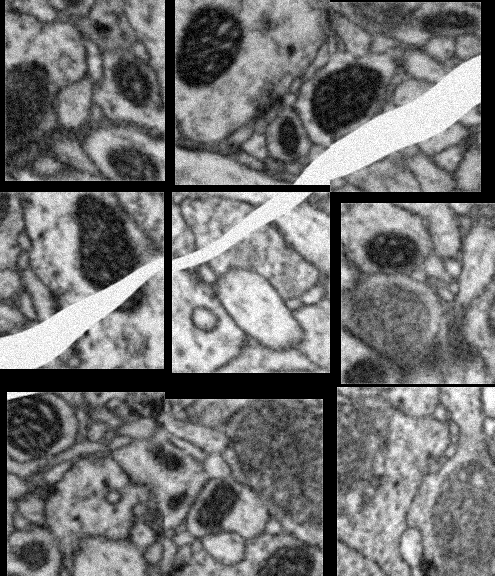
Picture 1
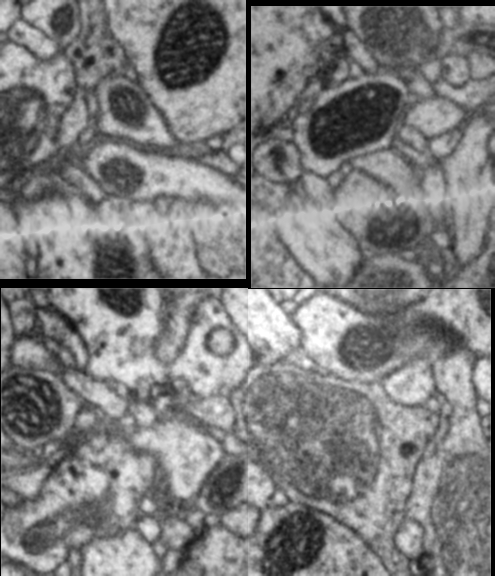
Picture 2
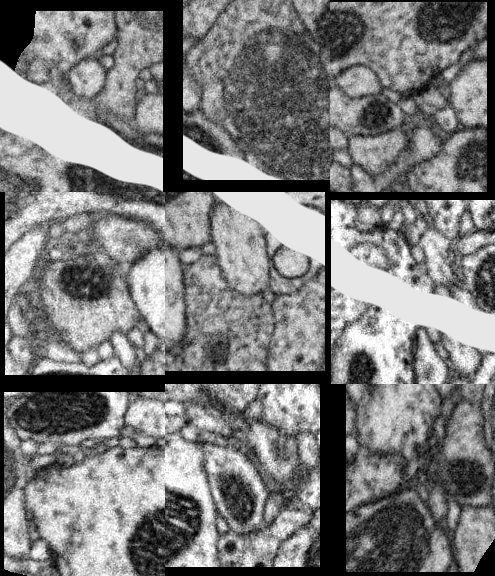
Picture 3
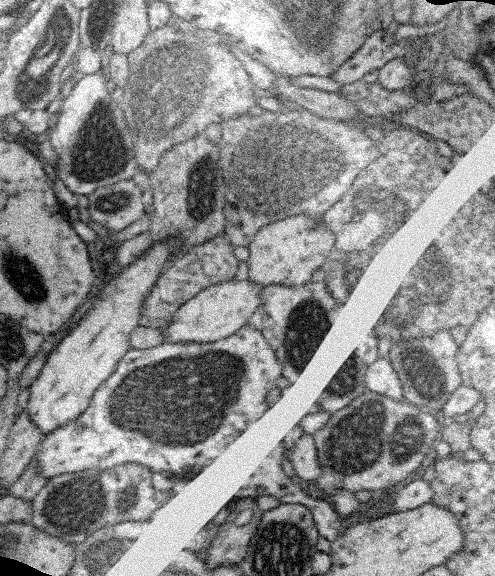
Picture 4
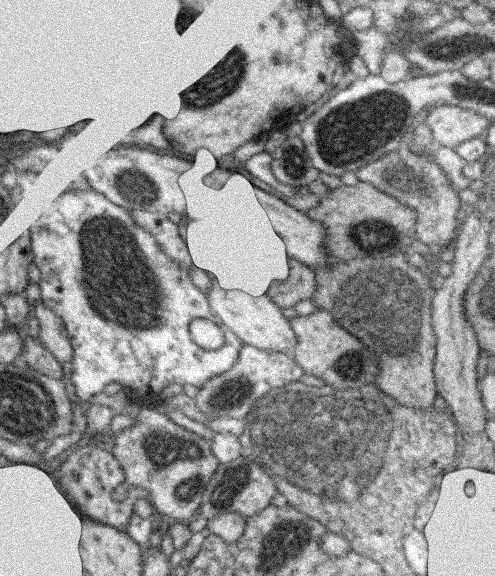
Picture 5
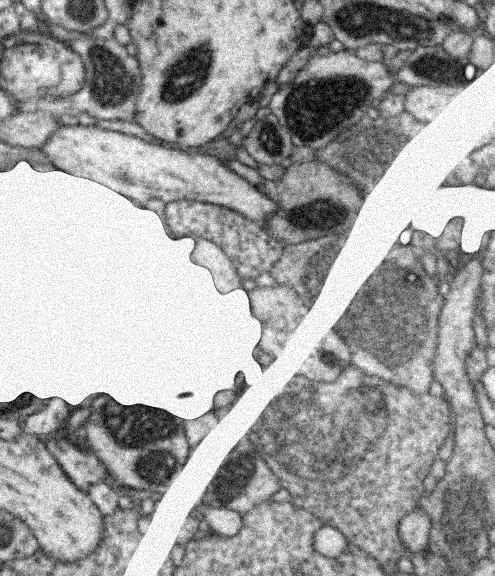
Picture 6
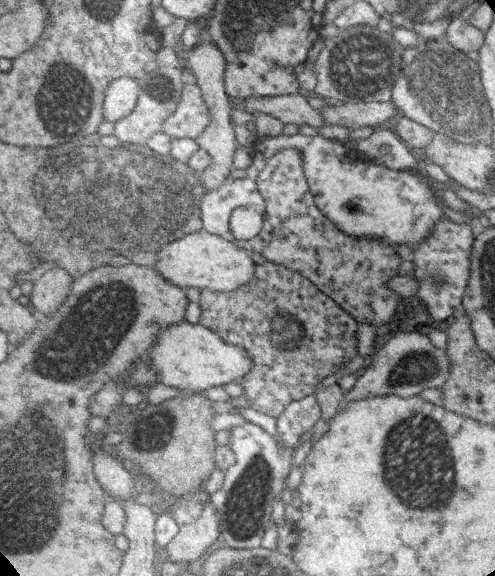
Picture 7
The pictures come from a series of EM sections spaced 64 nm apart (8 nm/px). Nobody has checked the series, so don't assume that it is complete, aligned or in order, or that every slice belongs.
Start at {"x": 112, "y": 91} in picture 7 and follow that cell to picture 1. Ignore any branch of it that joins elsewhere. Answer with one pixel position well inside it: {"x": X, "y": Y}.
{"x": 227, "y": 548}

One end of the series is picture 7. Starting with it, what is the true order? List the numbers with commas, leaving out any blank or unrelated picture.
7, 3, 2, 1, 5, 6, 4

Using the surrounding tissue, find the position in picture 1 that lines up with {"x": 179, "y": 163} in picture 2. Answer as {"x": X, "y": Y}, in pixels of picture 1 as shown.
{"x": 198, "y": 161}

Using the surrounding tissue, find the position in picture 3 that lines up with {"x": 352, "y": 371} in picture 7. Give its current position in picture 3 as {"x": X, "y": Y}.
{"x": 203, "y": 429}

